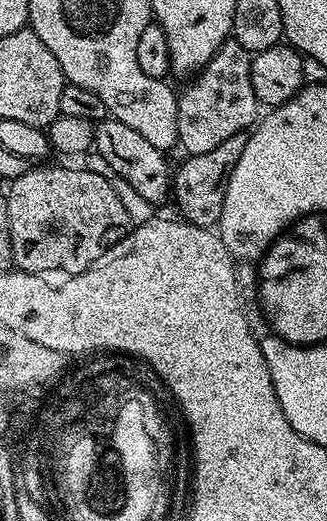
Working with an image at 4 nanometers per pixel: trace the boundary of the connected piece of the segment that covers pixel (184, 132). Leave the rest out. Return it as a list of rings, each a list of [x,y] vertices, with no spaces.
[[[230,36],[217,49],[215,56],[211,56],[209,63],[192,75],[190,82],[193,83],[178,93],[177,140],[186,155],[211,152],[211,148],[223,144],[223,140],[246,133],[258,121],[259,103],[251,84],[252,62],[249,50]]]

